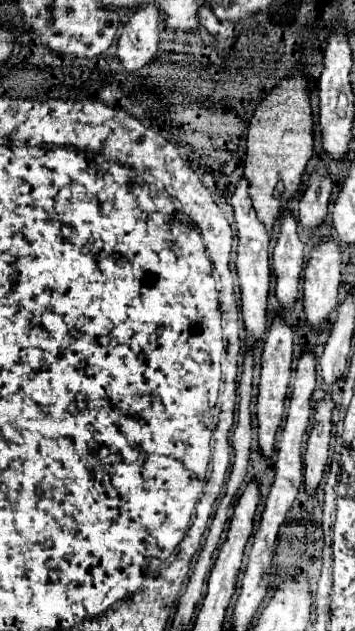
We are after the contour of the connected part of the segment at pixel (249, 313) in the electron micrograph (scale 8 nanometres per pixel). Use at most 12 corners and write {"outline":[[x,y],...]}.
{"outline":[[249,181],[231,203],[239,229],[235,267],[245,327],[267,331],[269,231],[257,219]]}

